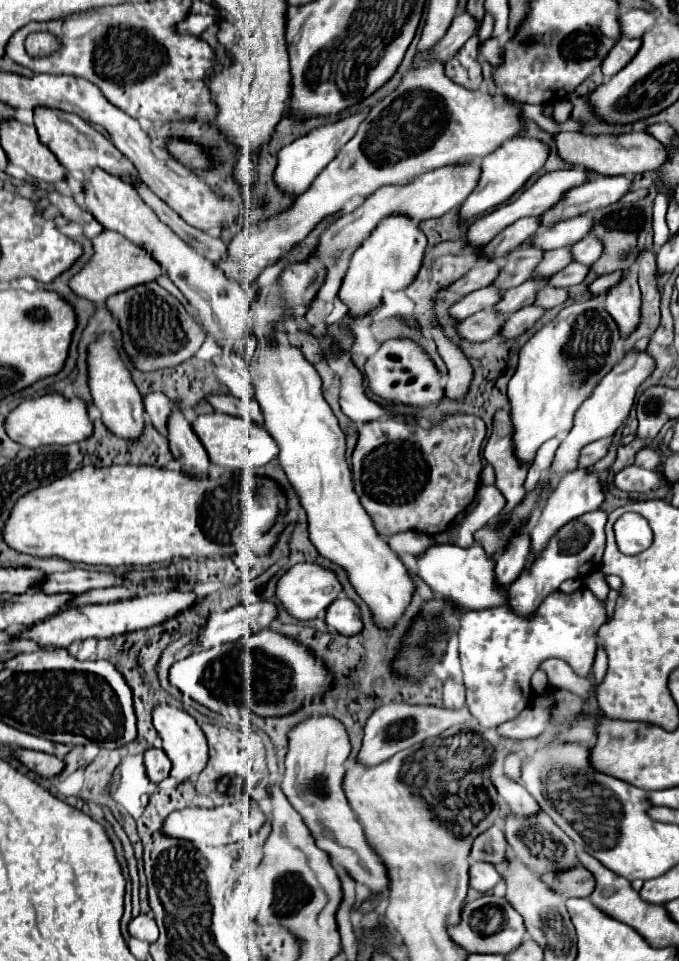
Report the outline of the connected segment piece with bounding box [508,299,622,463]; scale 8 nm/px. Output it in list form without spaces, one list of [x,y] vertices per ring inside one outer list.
[[[596,299],[574,303],[544,325],[520,349],[520,361],[508,383],[510,421],[514,427],[514,455],[530,463],[538,447],[572,429],[574,413],[592,395],[600,379],[612,371],[622,357],[622,337],[612,317],[598,307]]]

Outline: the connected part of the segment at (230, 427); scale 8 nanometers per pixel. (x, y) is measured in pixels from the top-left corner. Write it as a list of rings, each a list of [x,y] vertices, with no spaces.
[[[212,413],[212,415],[196,415],[192,419],[192,429],[202,441],[208,457],[212,463],[230,467],[234,471],[246,469],[246,467],[262,467],[268,461],[276,459],[278,455],[278,445],[270,437],[270,433],[262,425],[252,425],[248,421],[242,421],[240,417],[230,417],[224,413]]]

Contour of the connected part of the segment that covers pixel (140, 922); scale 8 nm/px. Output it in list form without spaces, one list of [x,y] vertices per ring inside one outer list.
[[[140,913],[136,919],[132,919],[132,923],[128,925],[128,931],[132,937],[138,937],[142,941],[154,943],[158,939],[158,925],[152,917]]]

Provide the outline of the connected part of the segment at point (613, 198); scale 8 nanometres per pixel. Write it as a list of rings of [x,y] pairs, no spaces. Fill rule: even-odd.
[[[598,175],[596,179],[590,179],[588,183],[570,189],[564,195],[564,201],[560,201],[556,207],[548,209],[542,215],[542,225],[550,225],[554,221],[566,221],[580,213],[608,207],[610,203],[616,203],[618,199],[622,199],[628,193],[630,185],[632,185],[632,179],[628,177]]]

